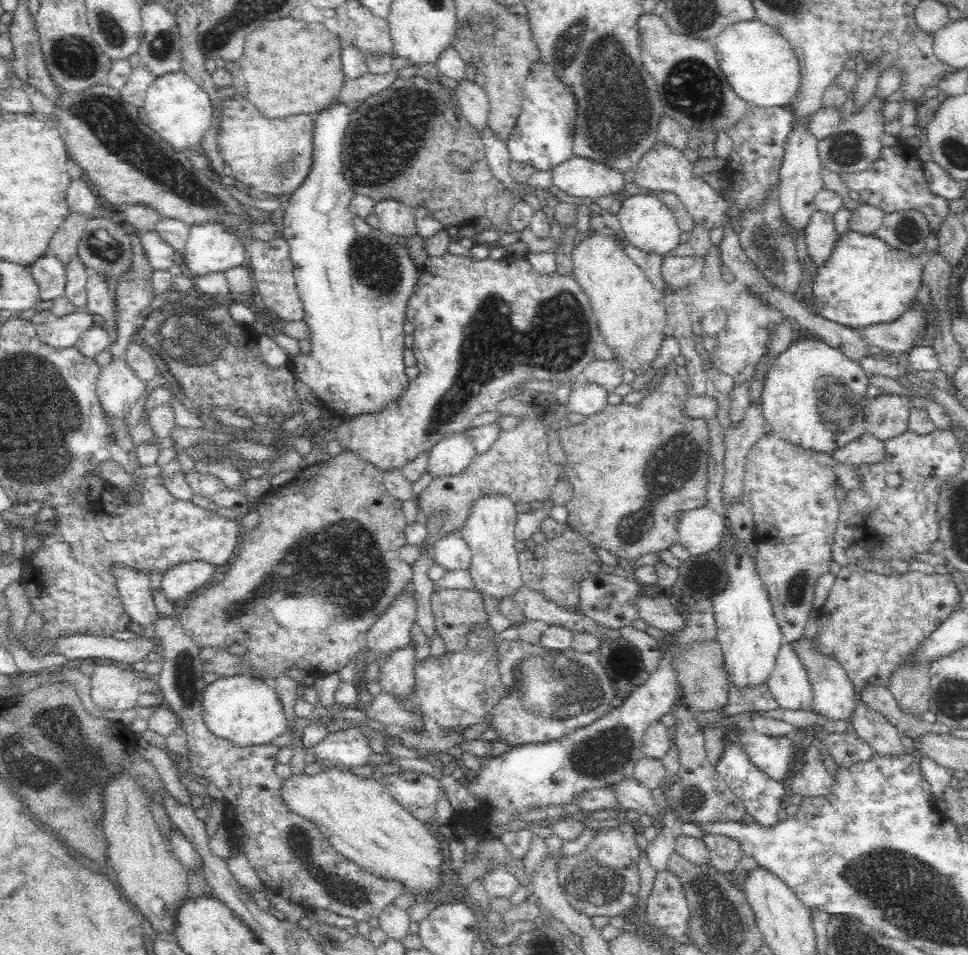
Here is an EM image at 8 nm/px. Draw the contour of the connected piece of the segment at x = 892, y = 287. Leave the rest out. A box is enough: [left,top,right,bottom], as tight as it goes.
[812,232,924,330]

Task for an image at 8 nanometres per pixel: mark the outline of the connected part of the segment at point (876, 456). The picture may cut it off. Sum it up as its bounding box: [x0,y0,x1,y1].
[830,432,891,466]

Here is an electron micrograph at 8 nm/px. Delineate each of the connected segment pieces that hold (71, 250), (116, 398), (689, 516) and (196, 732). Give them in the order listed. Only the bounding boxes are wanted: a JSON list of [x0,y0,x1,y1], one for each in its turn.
[[48,214,88,266],[95,356,148,416],[679,506,728,556],[152,616,404,922]]

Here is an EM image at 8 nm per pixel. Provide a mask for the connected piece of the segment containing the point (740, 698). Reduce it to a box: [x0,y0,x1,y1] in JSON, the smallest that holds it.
[719,683,779,717]

